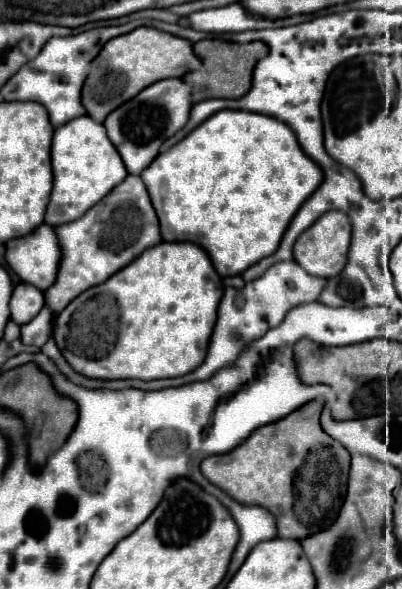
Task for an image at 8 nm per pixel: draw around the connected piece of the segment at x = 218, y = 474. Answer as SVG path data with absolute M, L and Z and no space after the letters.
M331 387L330 398L312 398L282 420L256 428L230 454L214 454L202 462L202 474L232 498L268 508L276 516L280 538L300 540L328 528L344 502L350 454L320 426L326 399L336 399Z

